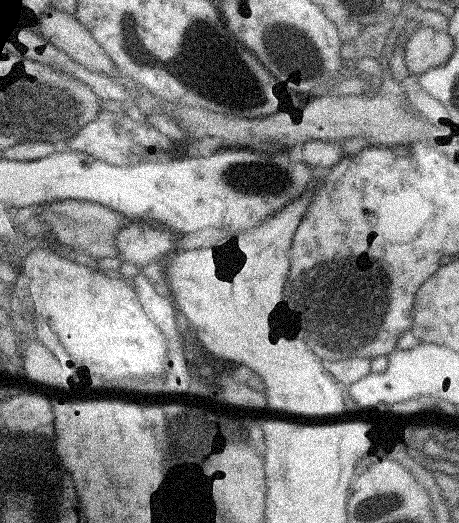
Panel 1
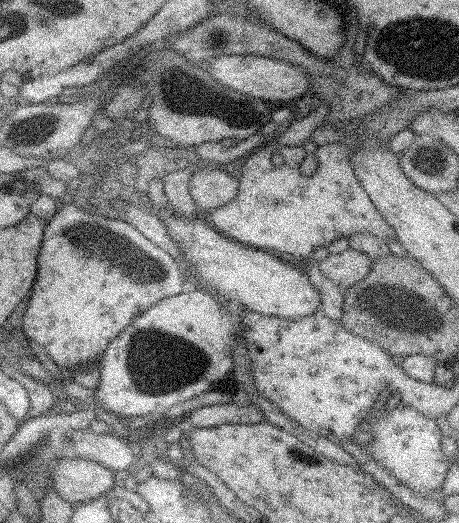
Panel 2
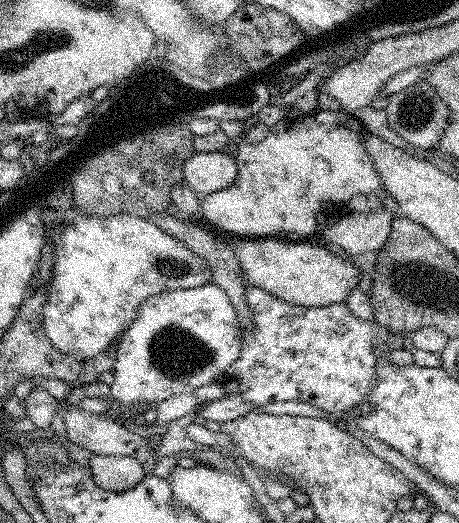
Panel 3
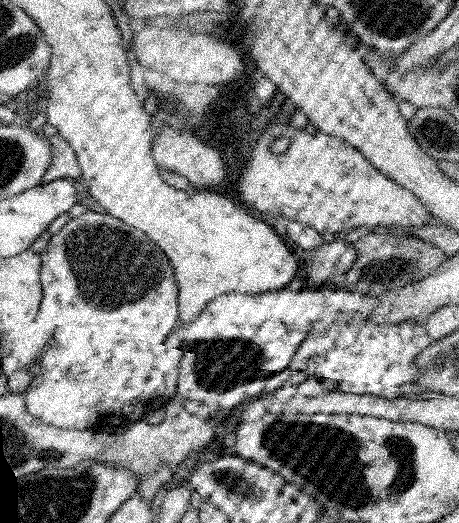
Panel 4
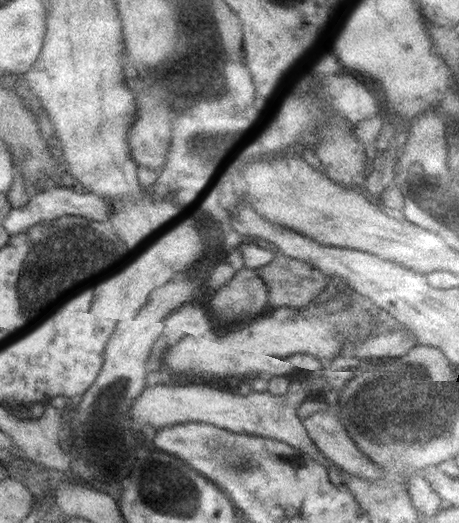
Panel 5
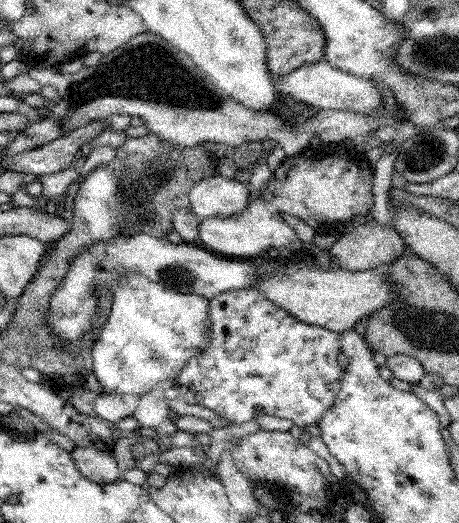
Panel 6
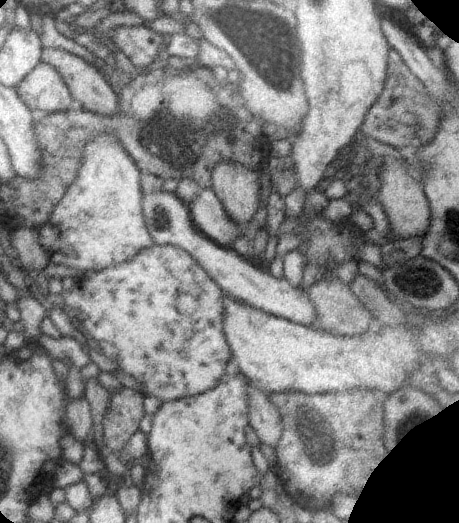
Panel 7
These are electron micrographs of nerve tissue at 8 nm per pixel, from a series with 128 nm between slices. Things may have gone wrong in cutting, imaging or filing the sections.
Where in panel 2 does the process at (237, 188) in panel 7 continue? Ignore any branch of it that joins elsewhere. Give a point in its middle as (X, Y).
(210, 189)

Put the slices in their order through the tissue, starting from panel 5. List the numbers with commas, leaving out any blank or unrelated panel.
5, 1, 4, 2, 3, 6, 7

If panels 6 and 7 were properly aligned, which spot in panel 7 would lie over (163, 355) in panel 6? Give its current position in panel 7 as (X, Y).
(91, 262)

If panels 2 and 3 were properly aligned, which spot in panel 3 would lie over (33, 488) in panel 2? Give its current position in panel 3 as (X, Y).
(67, 499)

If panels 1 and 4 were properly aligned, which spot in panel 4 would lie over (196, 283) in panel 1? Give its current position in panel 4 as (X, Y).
(254, 252)

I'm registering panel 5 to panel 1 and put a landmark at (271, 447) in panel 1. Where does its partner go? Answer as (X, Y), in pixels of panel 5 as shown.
(129, 80)

